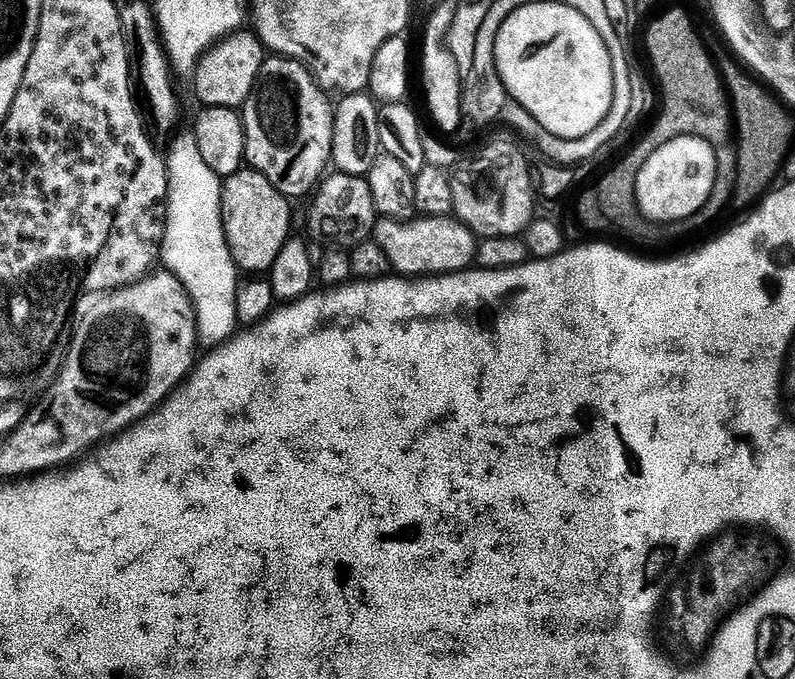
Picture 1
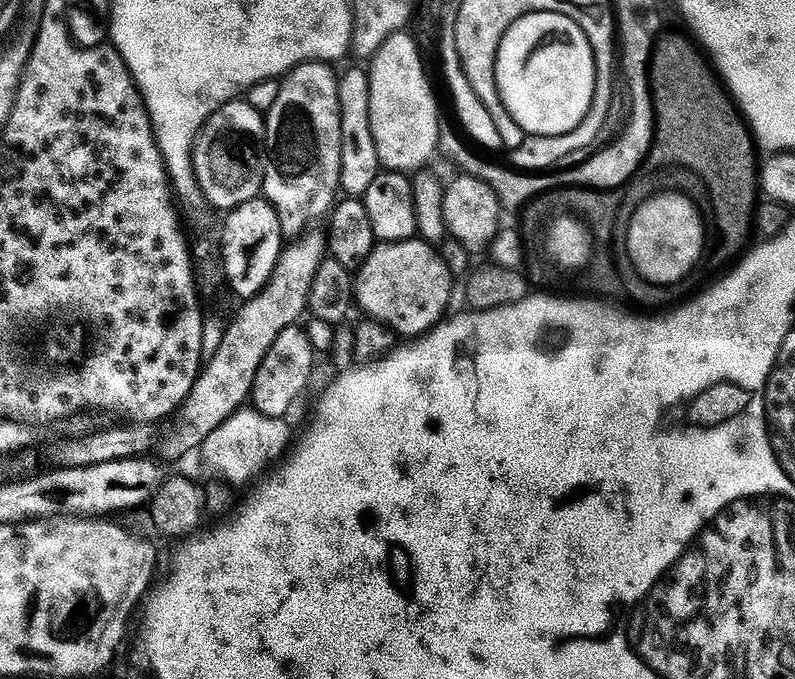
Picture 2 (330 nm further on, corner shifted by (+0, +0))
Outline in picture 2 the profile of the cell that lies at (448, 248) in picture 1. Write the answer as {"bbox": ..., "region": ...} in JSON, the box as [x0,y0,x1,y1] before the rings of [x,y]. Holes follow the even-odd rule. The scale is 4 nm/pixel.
{"bbox":[354,238,454,338],"region":[[[419,238],[403,240],[397,244],[381,243],[355,273],[354,300],[358,308],[368,315],[365,317],[383,325],[397,337],[419,338],[424,333],[432,331],[445,319],[444,311],[452,300],[452,284],[454,284],[454,278],[448,272],[448,267],[444,265],[444,257],[433,245],[426,244]]]}

